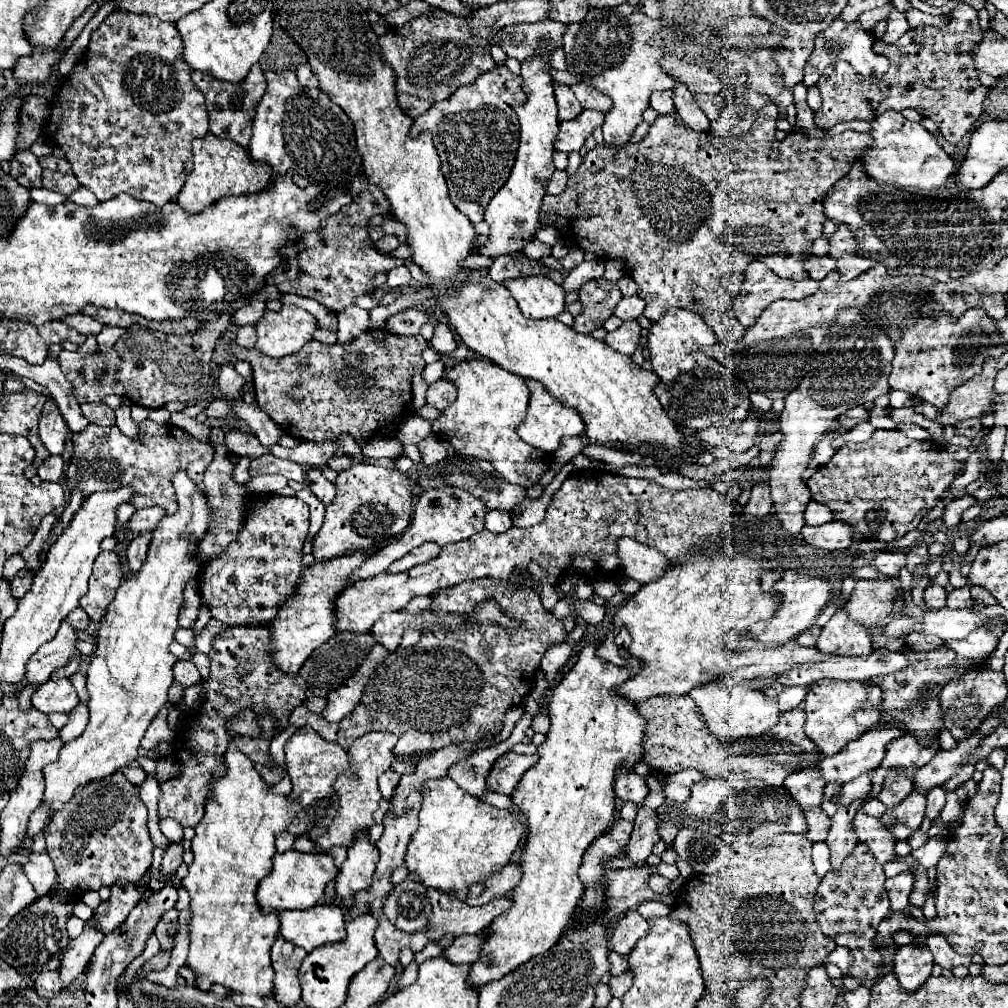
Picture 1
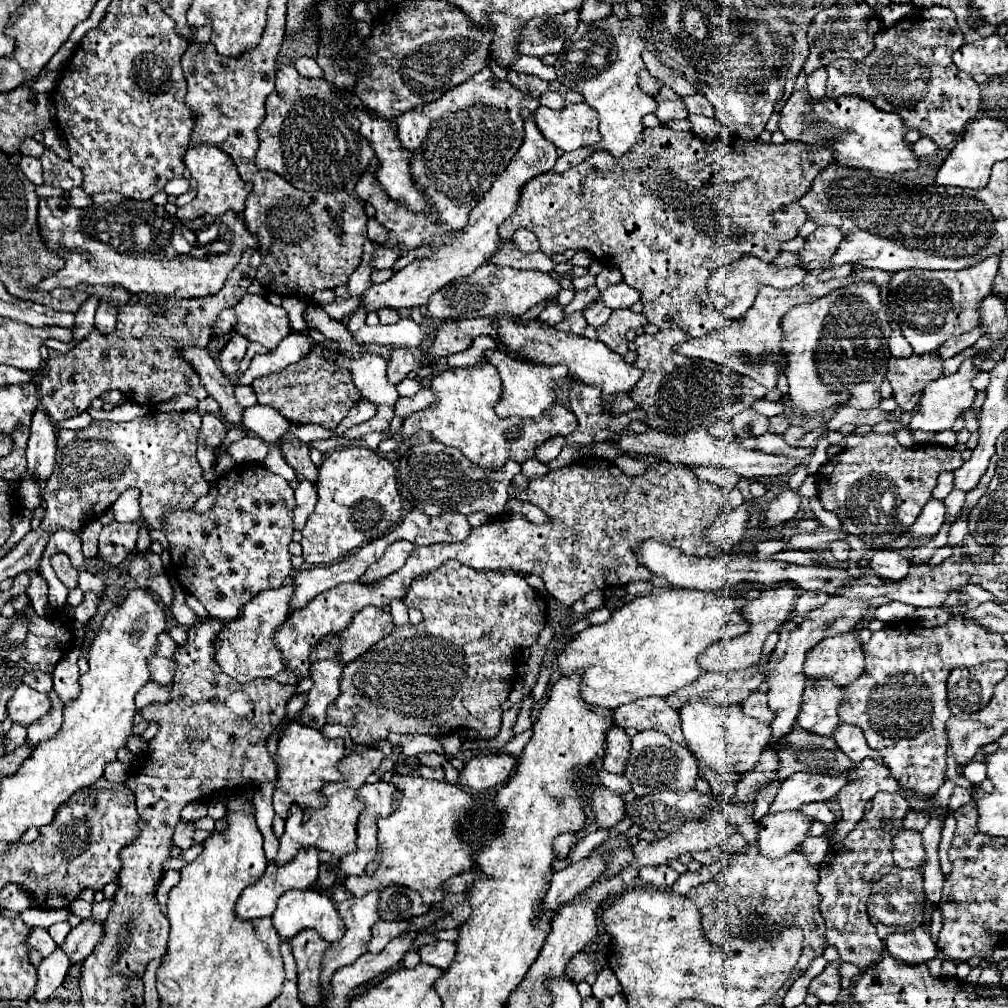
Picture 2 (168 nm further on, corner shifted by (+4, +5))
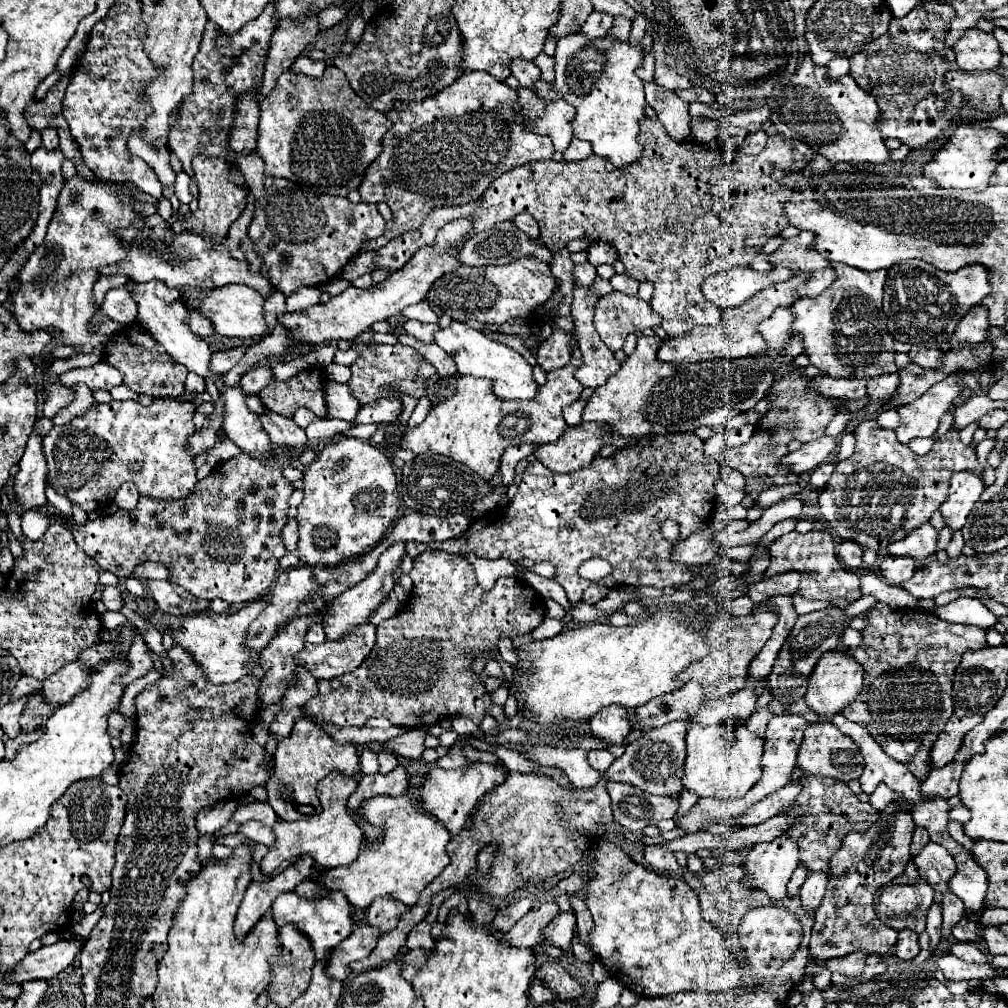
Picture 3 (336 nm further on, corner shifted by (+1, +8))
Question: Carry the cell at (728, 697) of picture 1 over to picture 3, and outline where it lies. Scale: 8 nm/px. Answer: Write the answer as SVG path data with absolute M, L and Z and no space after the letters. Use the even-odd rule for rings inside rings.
M691 725L687 729L687 757L685 757L685 777L683 787L689 791L695 791L699 797L719 797L719 799L737 799L755 785L761 777L761 753L763 753L763 739L749 733L747 729L733 729L731 731L725 725Z

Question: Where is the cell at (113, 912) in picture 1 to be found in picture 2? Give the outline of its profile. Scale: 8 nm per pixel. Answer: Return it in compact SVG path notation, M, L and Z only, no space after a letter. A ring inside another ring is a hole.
M88 918L76 928L72 928L68 938L58 948L72 960L72 964L80 964L92 952L92 948L102 940L102 936L104 936L102 924Z

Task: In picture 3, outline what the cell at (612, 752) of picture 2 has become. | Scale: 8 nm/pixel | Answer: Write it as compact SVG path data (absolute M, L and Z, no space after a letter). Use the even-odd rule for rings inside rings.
M609 705L607 709L591 717L591 733L597 739L603 739L609 747L625 745L629 729L631 727L627 721L627 709L623 709L621 705Z

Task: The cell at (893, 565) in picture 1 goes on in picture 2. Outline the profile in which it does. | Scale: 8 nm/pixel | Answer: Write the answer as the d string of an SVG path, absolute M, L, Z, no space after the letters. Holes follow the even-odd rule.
M880 550L874 554L870 566L878 578L896 582L896 580L902 580L904 576L908 576L910 560L900 556L896 550Z

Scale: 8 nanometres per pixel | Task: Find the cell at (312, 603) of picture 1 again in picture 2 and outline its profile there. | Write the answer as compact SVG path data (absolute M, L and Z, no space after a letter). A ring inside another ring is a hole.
M284 584L276 590L260 592L244 606L244 612L236 620L224 624L216 640L216 654L214 654L214 660L222 672L244 684L256 678L272 678L274 674L284 670L282 656L274 644L274 632L290 616L288 602L292 598L292 592L294 592L292 584Z

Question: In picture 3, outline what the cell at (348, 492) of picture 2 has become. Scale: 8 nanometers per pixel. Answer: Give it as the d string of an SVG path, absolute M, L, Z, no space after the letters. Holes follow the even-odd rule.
M345 437L337 439L335 443L327 443L325 449L317 455L317 459L309 465L303 475L305 481L305 497L297 507L299 519L299 545L297 553L301 563L305 565L339 565L355 555L365 553L367 549L375 547L383 535L387 533L389 525L397 517L399 509L399 493L397 493L397 477L389 463L389 459L365 439Z

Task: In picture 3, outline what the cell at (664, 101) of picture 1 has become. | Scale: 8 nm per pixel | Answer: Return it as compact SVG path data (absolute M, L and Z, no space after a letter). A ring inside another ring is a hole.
M649 51L649 53L645 53L645 57L643 57L643 63L637 67L637 71L635 71L645 83L653 83L655 79L653 79L653 53Z

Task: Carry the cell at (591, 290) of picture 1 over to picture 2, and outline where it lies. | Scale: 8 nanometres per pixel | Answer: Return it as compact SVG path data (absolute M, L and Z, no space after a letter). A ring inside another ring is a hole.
M580 310L580 312L574 312L574 314L570 314L570 316L566 316L560 324L556 324L556 330L568 332L568 334L576 334L576 336L582 336L584 328L586 328L586 318L584 318L582 310Z

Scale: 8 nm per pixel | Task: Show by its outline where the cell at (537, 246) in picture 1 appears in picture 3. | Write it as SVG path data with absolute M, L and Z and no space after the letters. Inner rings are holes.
M521 213L519 217L515 217L515 225L523 233L527 233L531 239L539 239L539 225L537 225L537 221L529 213Z

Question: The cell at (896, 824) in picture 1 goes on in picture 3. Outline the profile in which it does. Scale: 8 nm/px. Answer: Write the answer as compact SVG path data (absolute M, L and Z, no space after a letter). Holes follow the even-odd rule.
M879 603L867 613L869 625L863 629L863 641L857 647L849 647L847 653L853 655L865 669L865 681L859 697L847 705L841 715L849 721L861 723L871 737L891 755L895 761L905 763L919 781L925 781L929 771L933 769L931 763L931 745L937 741L939 733L943 731L945 723L953 715L953 673L961 661L965 651L975 651L987 647L987 631L975 625L959 625L939 619L933 613L925 611L895 611L885 603Z

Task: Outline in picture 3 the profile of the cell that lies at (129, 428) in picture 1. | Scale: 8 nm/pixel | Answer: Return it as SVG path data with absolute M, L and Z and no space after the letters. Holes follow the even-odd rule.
M99 361L99 363L95 363L93 367L87 367L87 369L71 369L71 371L63 373L59 379L61 379L63 385L85 383L93 391L95 389L109 391L109 389L121 385L123 375L115 367L107 365L105 361Z

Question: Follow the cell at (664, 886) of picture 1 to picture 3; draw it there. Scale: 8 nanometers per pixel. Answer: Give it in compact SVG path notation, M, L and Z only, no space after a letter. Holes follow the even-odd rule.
M649 845L645 849L645 861L647 861L649 869L653 869L657 873L679 873L679 875L683 873L683 867L675 861L673 853L659 845L653 845L653 847Z

